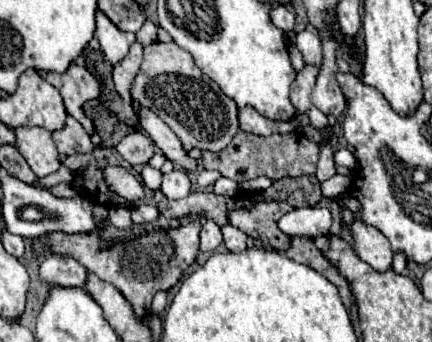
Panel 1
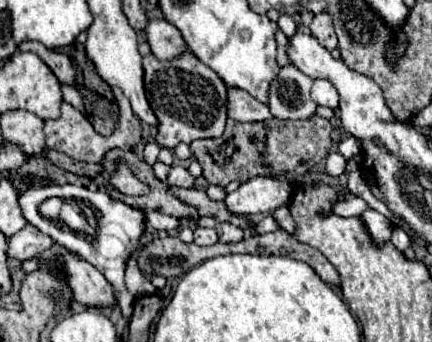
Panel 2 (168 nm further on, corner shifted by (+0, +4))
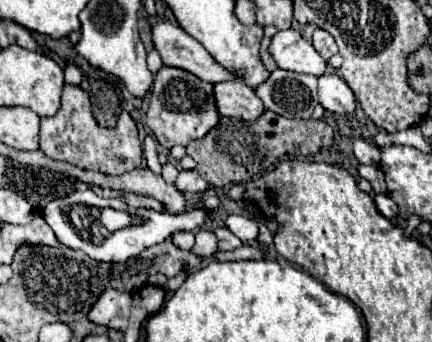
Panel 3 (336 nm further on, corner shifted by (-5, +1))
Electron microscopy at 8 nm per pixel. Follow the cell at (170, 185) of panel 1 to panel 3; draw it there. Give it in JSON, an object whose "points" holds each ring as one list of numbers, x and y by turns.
{"points":[[193,169,193,171,181,171,179,177,177,177,175,187,181,193,203,193,203,191,207,191,209,183]]}

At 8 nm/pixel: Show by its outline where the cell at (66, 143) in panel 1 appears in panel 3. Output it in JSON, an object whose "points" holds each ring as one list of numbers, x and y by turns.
{"points":[[65,83,61,107,53,117,41,117,41,131,39,131,39,149,57,161,67,161,75,167,101,171,107,175,123,175,141,163,141,141,137,135,137,125,127,111,123,111,117,119,113,129,101,127,95,117,91,115,89,95,77,87]]}

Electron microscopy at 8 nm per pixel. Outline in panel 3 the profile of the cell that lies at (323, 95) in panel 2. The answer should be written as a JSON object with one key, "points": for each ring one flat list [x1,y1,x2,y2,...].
{"points":[[323,73,319,77,319,103,337,115,351,115,357,107,351,87,337,73]]}

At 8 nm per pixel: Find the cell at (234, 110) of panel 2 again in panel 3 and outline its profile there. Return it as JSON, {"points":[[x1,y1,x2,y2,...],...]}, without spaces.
{"points":[[223,81,215,83,213,87,219,115,255,121,265,111,261,99,243,81]]}

